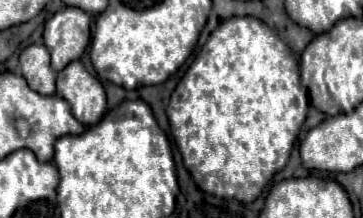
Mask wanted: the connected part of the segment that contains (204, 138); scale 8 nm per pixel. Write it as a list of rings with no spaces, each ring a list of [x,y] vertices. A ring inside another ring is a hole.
[[[235,16],[223,20],[197,52],[171,94],[167,116],[183,164],[191,172],[195,184],[219,198],[253,202],[261,196],[273,174],[285,168],[303,118],[307,118],[311,106],[307,88],[299,78],[299,62],[289,46],[265,22],[253,16]]]

